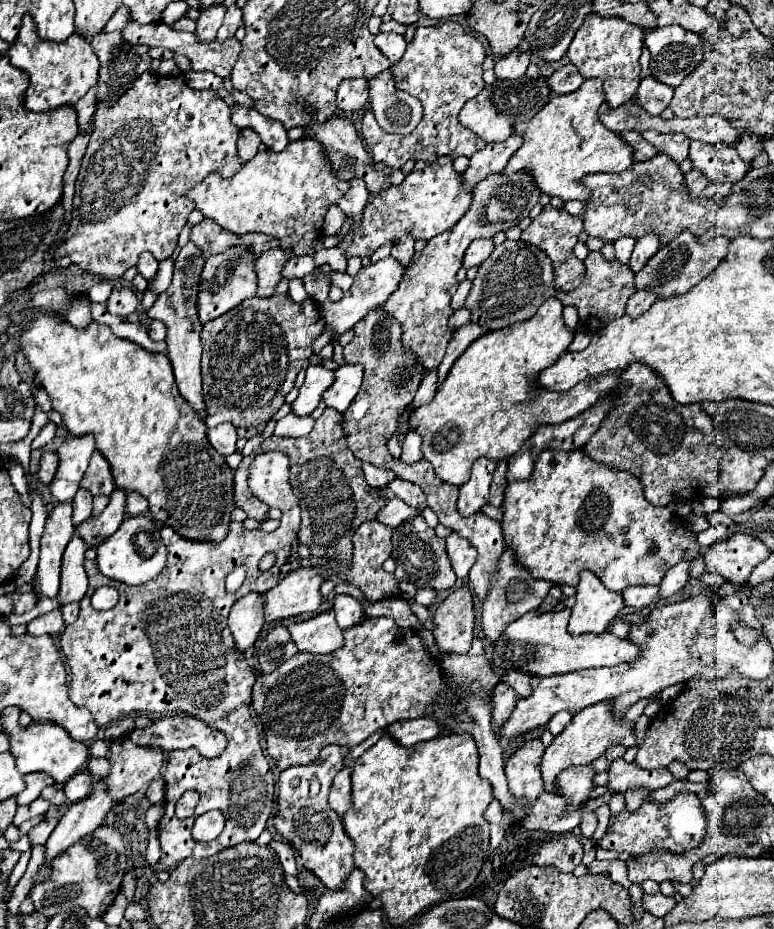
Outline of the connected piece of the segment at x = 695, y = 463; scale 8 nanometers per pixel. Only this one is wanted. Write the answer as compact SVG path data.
M632 363L624 377L620 377L622 383L618 383L616 393L620 395L614 409L606 415L600 429L588 439L584 445L584 451L600 463L614 465L622 471L632 473L644 487L644 495L654 505L668 505L670 501L698 501L704 497L722 497L722 491L718 487L720 477L720 459L714 447L714 423L712 417L706 415L700 405L682 407L680 403L674 403L670 391L666 391L666 385L654 371L648 371L648 367L642 367L642 363Z

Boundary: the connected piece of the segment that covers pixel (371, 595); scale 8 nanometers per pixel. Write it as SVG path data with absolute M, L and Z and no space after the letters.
M364 521L354 537L352 537L352 545L354 545L354 555L350 561L350 567L346 571L346 581L352 583L354 587L358 587L368 601L380 601L380 599L390 599L390 597L398 597L400 595L400 587L398 581L392 573L386 573L382 569L382 563L390 557L392 553L392 545L390 545L390 537L392 537L392 529L388 525L382 525L378 521Z

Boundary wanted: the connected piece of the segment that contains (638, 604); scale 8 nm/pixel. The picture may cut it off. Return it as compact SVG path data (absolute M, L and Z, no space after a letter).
M648 585L646 587L626 587L622 595L624 595L624 605L644 609L660 599L660 587L648 587Z

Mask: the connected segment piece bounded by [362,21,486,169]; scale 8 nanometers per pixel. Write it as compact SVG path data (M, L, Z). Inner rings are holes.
M442 21L434 27L416 27L414 39L406 45L406 53L400 61L390 67L394 77L394 85L400 91L406 91L422 101L424 115L420 125L410 135L390 135L376 125L376 119L370 111L366 111L362 119L362 135L372 149L374 161L380 161L392 169L401 169L408 160L423 160L434 163L438 157L472 157L486 143L478 139L472 131L460 125L458 113L462 105L474 99L482 89L482 61L486 51L482 43L464 31L464 27L456 21Z

